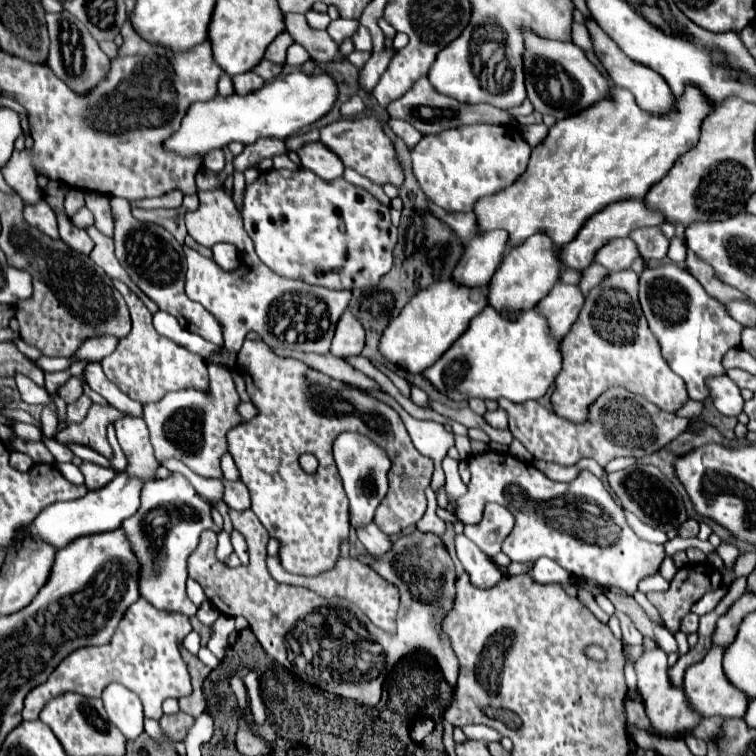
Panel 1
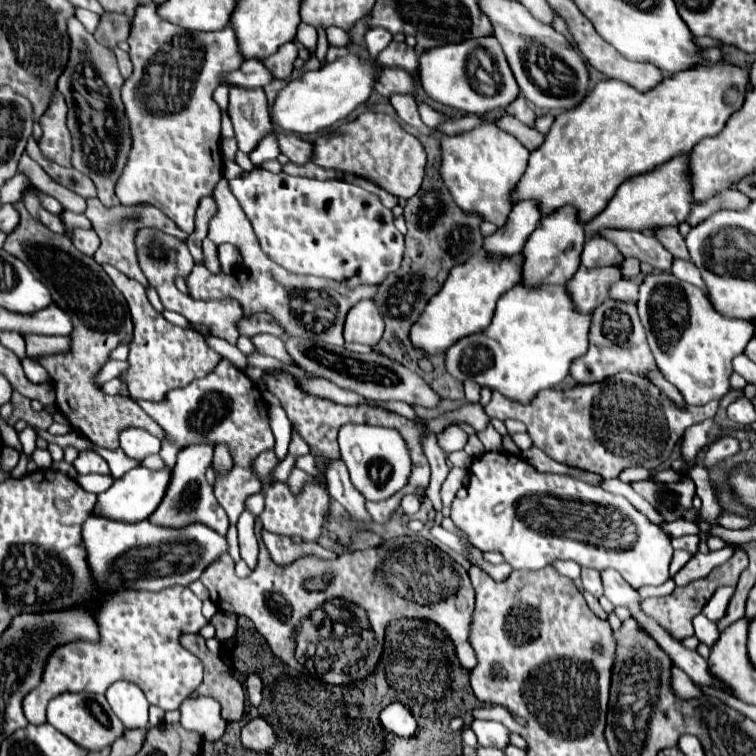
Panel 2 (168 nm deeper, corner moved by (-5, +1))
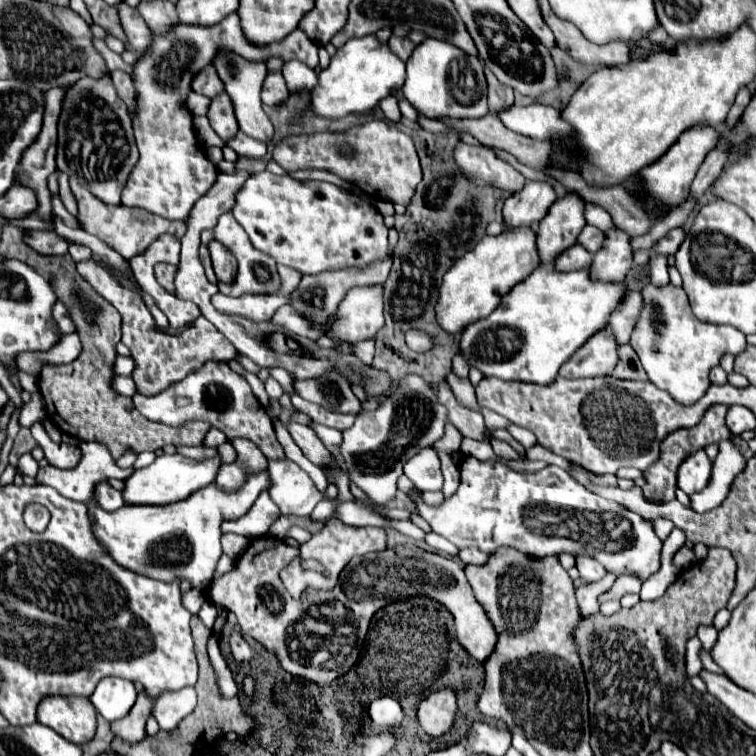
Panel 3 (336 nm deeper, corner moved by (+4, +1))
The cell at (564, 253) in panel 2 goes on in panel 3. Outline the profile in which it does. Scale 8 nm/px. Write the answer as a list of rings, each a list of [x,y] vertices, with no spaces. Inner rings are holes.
[[[576,193],[556,199],[536,229],[542,265],[550,265],[558,253],[572,247],[584,225],[584,201]]]

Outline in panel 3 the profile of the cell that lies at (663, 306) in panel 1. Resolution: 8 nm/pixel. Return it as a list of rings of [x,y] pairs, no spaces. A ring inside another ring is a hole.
[[[644,285],[642,289],[644,309],[640,321],[632,333],[630,345],[638,353],[648,379],[668,391],[678,403],[690,405],[698,401],[710,387],[708,371],[712,367],[712,357],[720,359],[722,353],[742,353],[746,349],[746,337],[728,325],[700,323],[690,309],[684,289],[666,285],[662,289],[654,285]]]

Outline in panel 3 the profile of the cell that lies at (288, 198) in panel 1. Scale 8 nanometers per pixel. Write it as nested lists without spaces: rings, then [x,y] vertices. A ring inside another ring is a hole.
[[[268,171],[252,173],[246,185],[236,193],[236,205],[232,209],[236,221],[246,229],[252,245],[270,257],[276,263],[288,265],[300,273],[322,273],[330,269],[344,267],[364,267],[374,261],[386,259],[388,253],[388,229],[382,223],[382,215],[374,209],[372,203],[338,189],[332,183],[324,181],[298,181],[292,177],[272,175]]]

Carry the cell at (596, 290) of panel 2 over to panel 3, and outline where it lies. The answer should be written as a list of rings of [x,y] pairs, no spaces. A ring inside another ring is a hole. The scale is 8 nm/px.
[[[618,227],[606,231],[602,249],[594,255],[592,275],[602,281],[620,281],[632,269],[632,247],[630,235]]]

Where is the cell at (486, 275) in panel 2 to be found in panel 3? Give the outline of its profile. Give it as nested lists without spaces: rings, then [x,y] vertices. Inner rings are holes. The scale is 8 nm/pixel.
[[[504,227],[504,231],[496,237],[486,235],[474,249],[470,249],[466,255],[462,255],[446,273],[442,287],[440,287],[440,299],[438,299],[438,311],[436,319],[448,333],[462,331],[466,325],[490,315],[498,301],[518,283],[522,283],[536,267],[540,265],[538,249],[536,249],[536,233],[532,227],[522,229],[510,229]]]

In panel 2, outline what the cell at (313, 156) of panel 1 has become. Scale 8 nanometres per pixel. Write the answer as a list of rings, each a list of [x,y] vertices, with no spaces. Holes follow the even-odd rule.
[[[275,131],[275,133],[277,133],[277,137],[279,137],[283,155],[287,155],[291,163],[295,163],[295,165],[311,163],[313,143],[301,139],[301,137],[297,137],[297,135],[285,135],[285,133],[279,133],[279,131]]]

